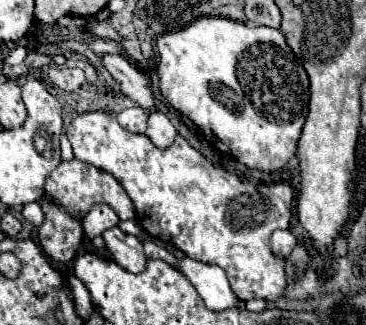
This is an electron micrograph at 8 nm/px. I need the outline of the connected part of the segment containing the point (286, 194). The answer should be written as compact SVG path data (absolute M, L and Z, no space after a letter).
M105 111L81 113L67 127L67 137L73 145L75 159L87 161L111 173L123 185L123 189L127 191L127 195L135 205L137 223L153 239L175 245L195 261L219 265L227 273L231 289L241 301L249 301L249 299L277 301L283 297L283 289L287 287L283 259L271 253L269 237L277 229L289 229L291 209L295 199L295 191L289 183L279 181L269 185L267 183L243 185L235 173L215 167L197 149L193 149L181 135L177 135L171 147L159 149L149 141L147 135L137 135L123 129L117 123L115 113L105 113Z

